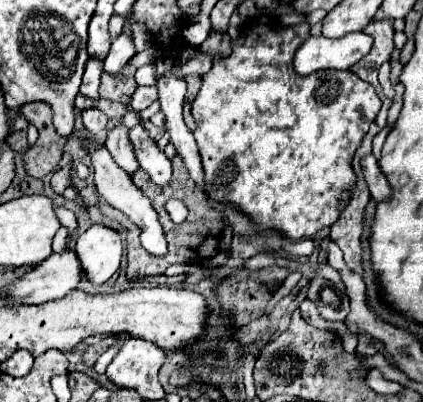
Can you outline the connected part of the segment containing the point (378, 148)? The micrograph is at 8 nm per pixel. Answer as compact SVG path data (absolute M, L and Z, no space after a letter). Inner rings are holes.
M387 125L373 139L373 142L372 142L373 151L372 151L372 153L378 160L381 158L382 148L383 148L384 142L387 138L387 135L390 132L390 130L391 130L390 126Z

